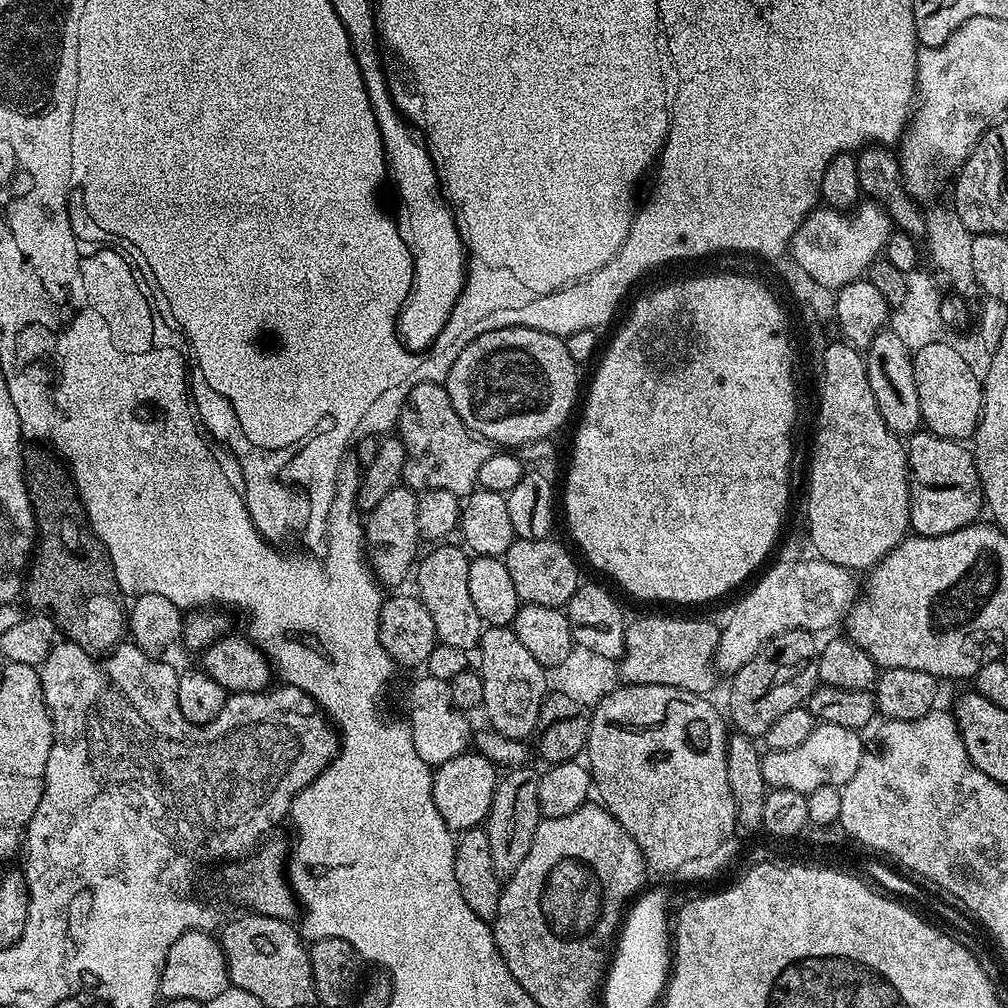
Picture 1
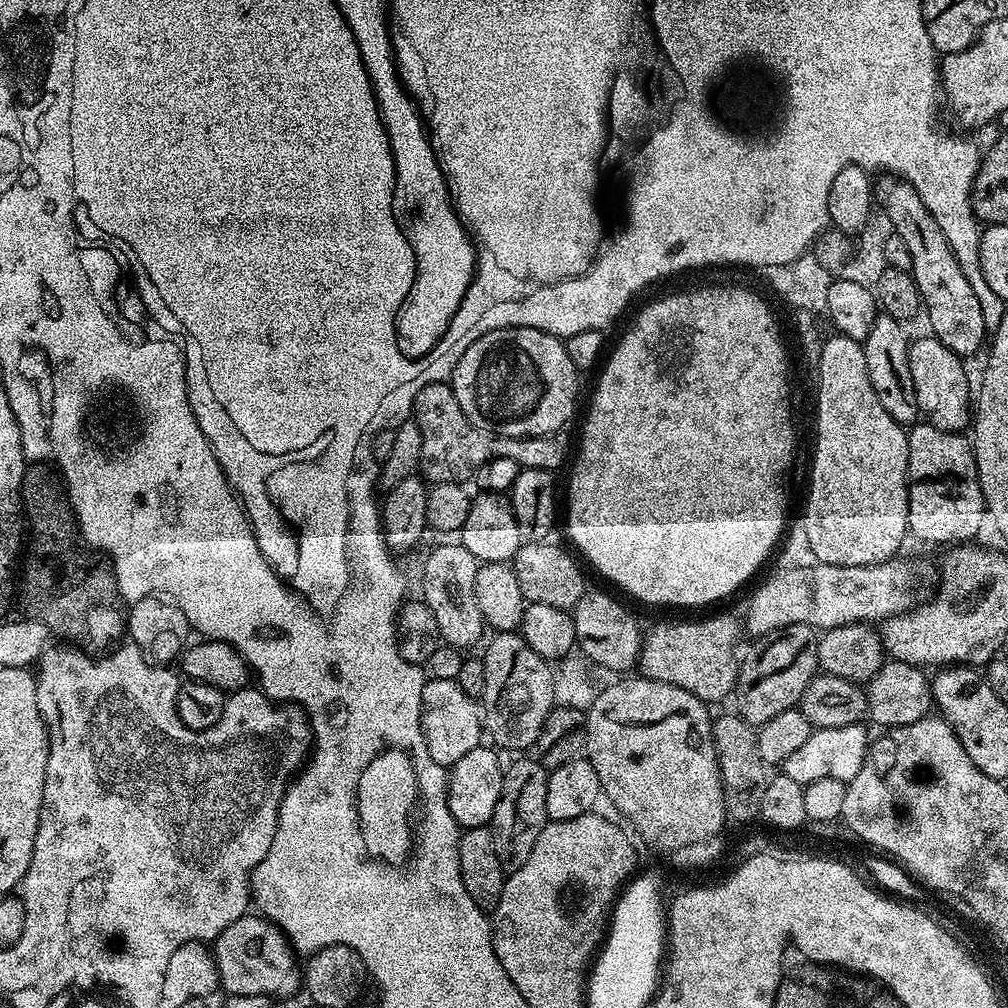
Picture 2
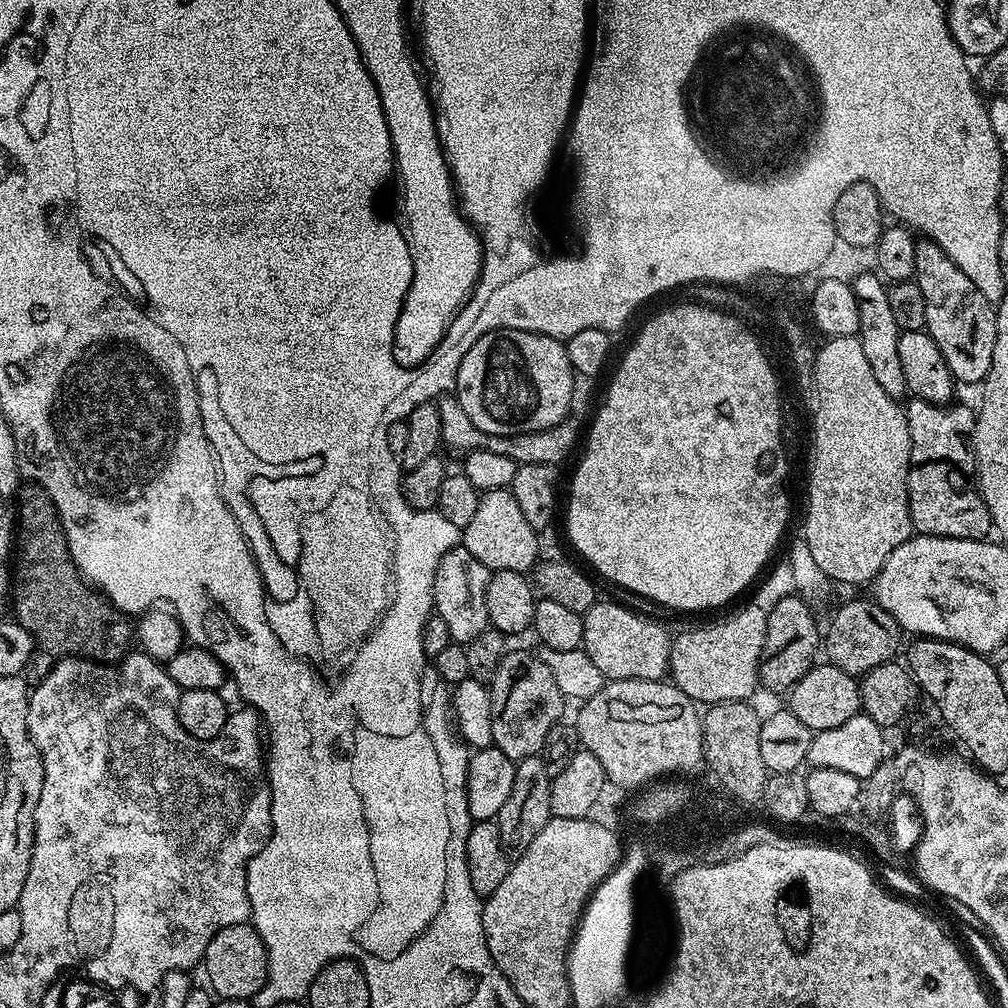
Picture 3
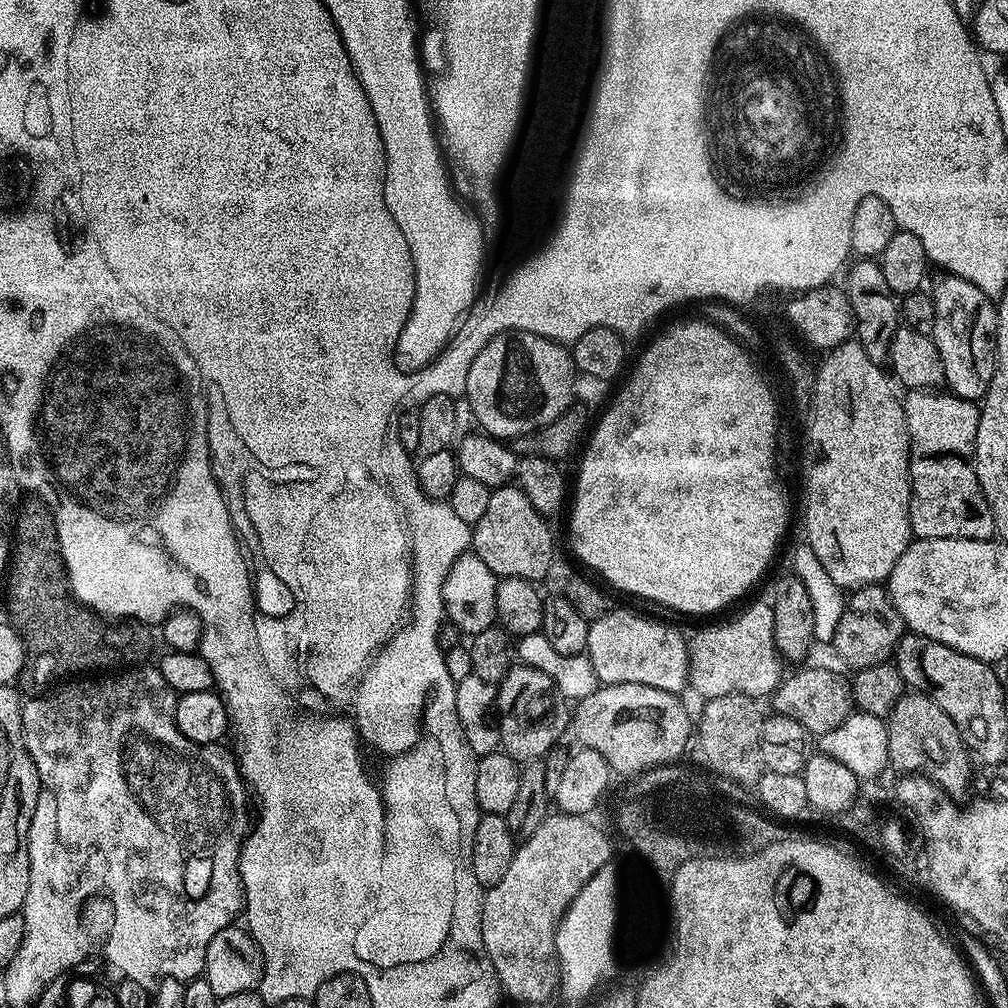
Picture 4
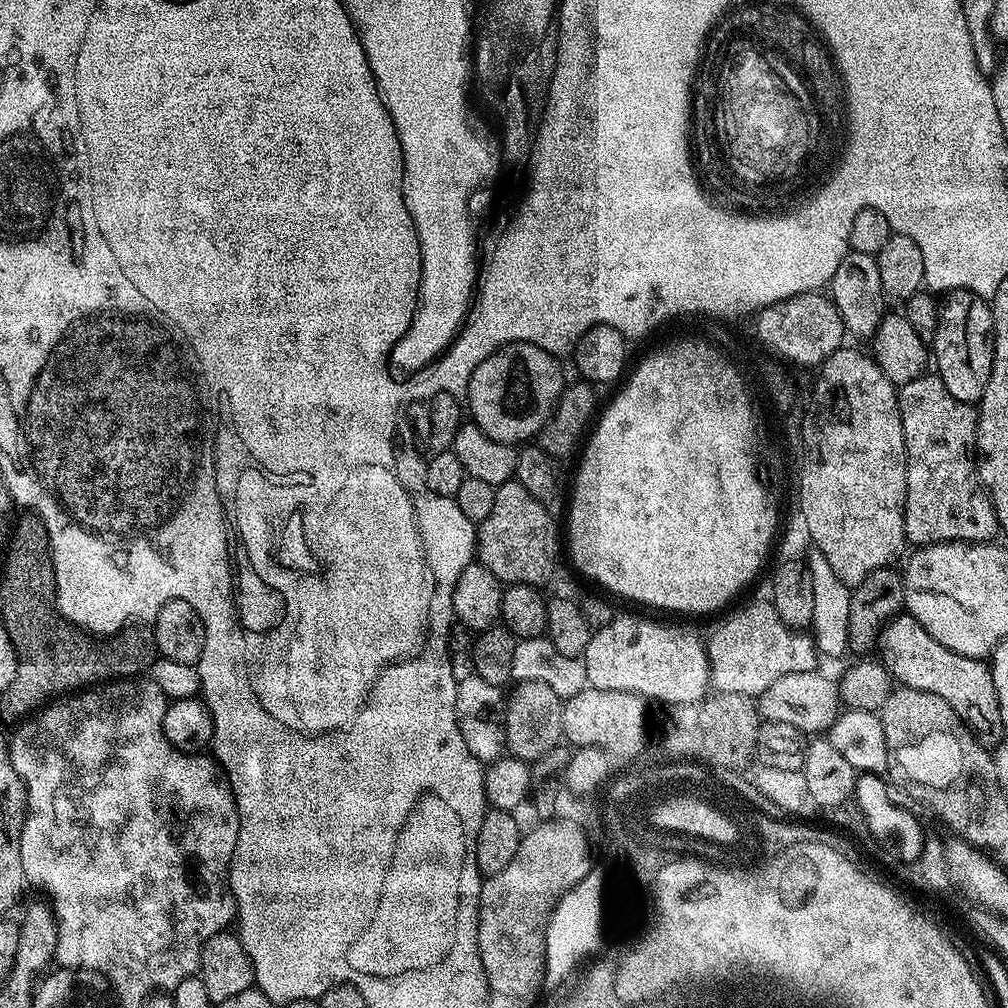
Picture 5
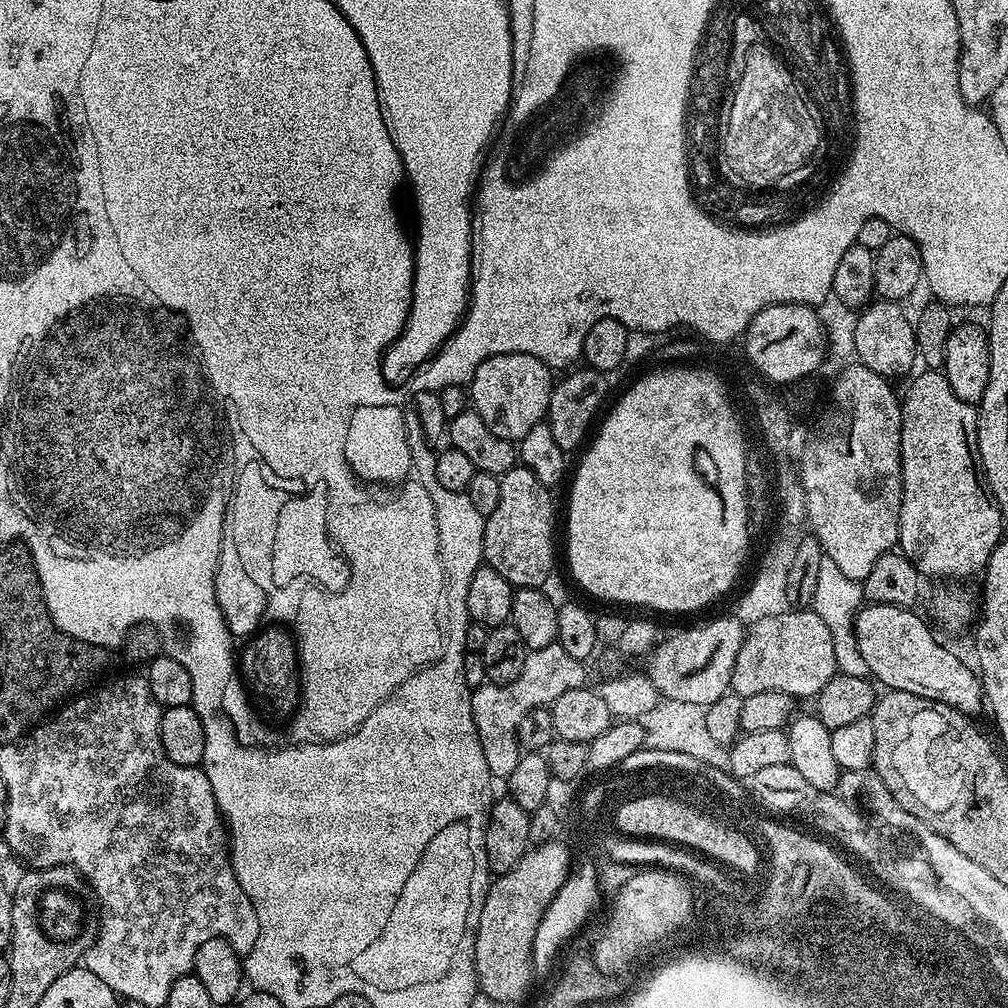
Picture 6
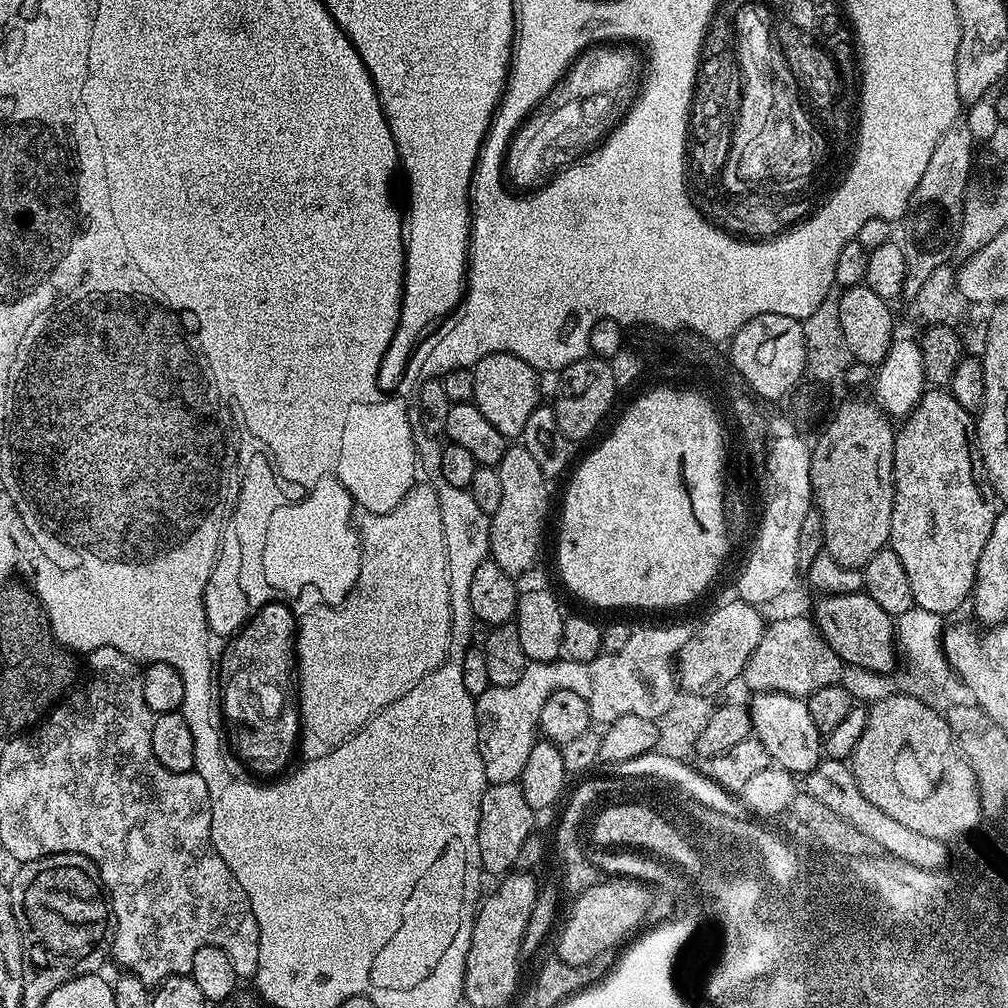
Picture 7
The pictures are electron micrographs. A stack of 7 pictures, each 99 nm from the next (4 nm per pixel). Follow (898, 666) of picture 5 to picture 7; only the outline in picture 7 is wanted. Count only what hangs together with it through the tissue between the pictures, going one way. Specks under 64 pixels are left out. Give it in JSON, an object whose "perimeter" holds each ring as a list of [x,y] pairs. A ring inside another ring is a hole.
{"perimeter":[[[863,590],[833,596],[824,594],[819,599],[816,609],[810,612],[811,619],[841,662],[879,674],[891,673],[898,657],[893,617],[888,616],[886,610],[882,610],[882,606],[878,606],[878,602],[874,602],[874,598],[870,598]]]}

